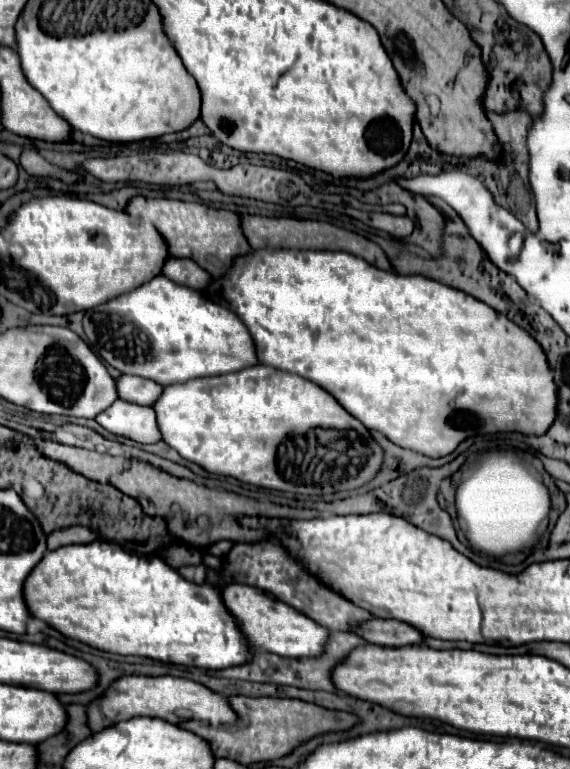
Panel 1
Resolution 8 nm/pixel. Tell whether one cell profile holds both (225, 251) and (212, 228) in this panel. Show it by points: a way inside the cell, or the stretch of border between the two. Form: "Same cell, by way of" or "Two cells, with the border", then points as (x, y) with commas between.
Same cell, by way of (219, 238)

